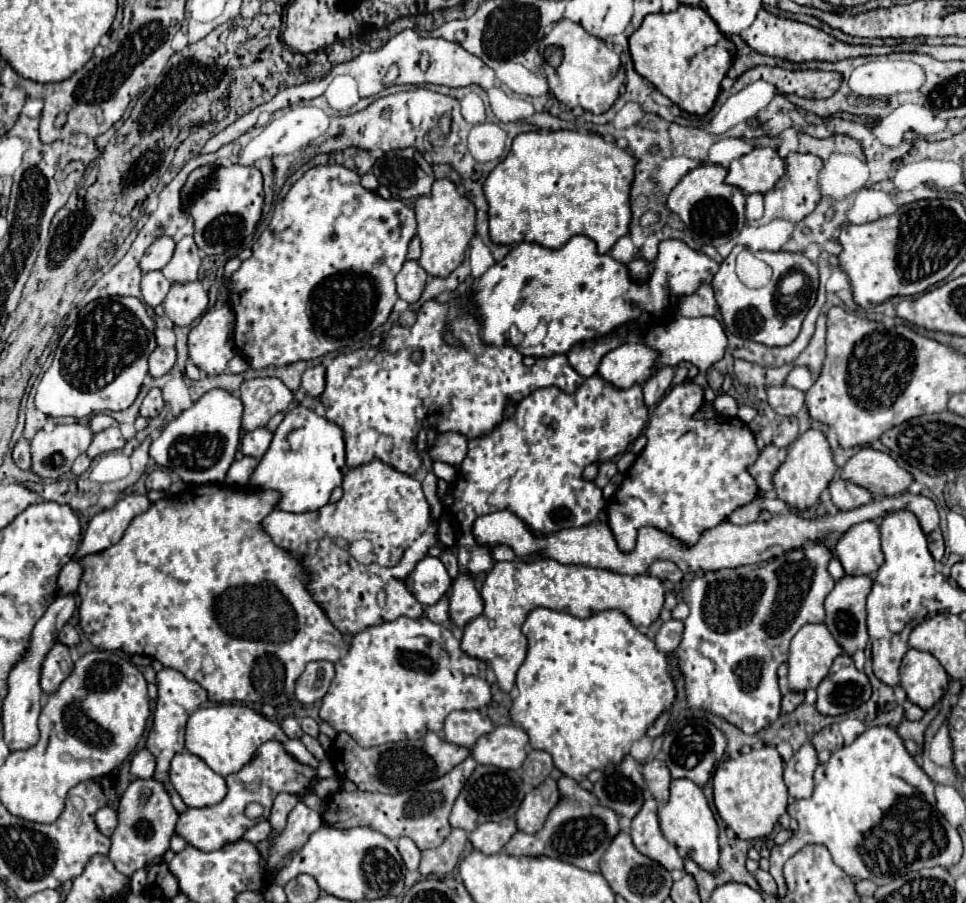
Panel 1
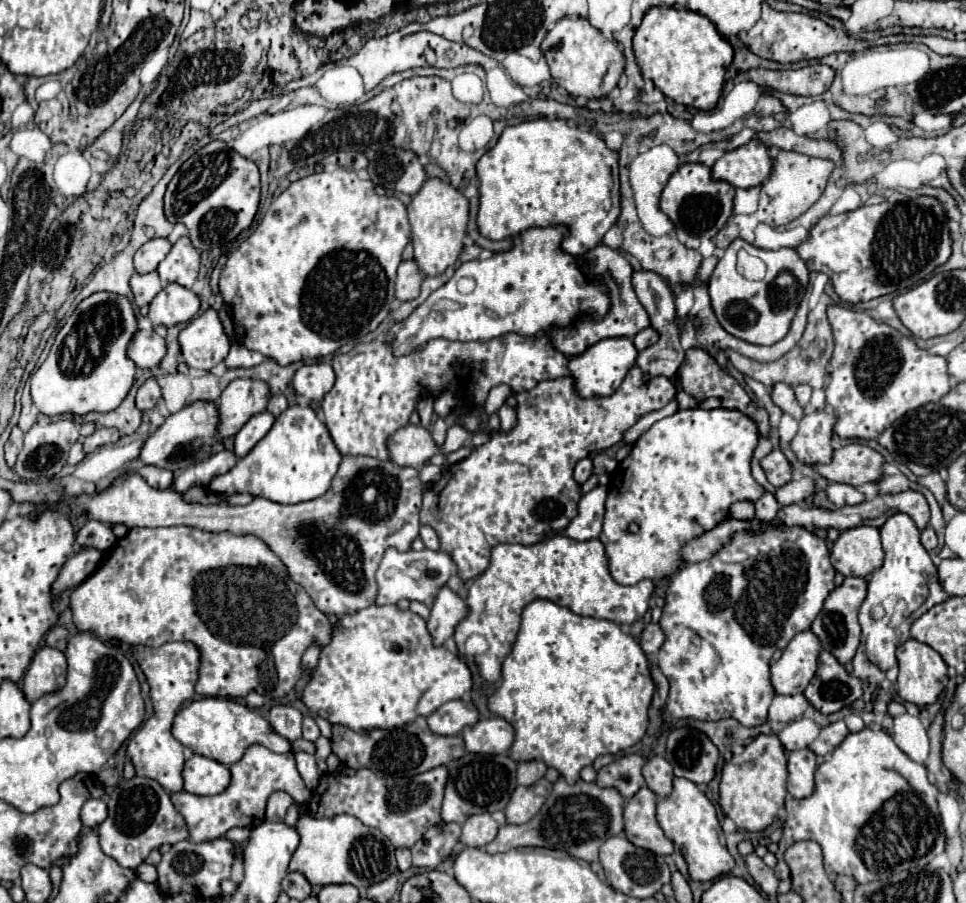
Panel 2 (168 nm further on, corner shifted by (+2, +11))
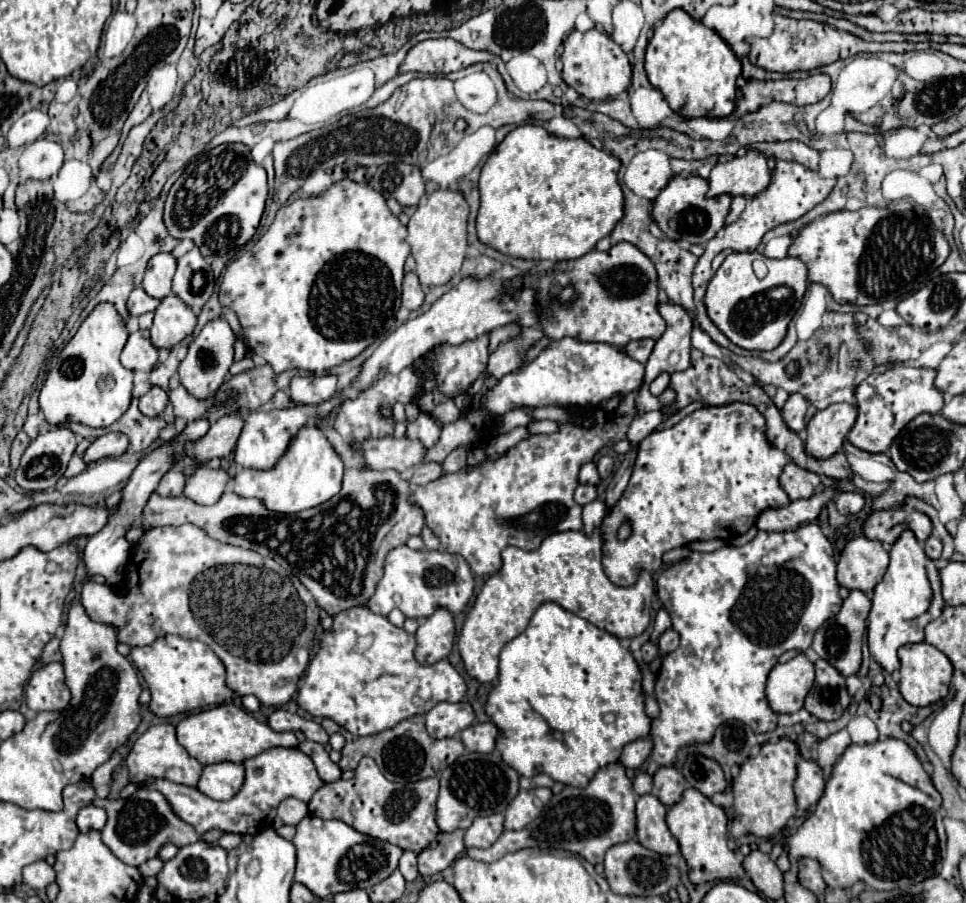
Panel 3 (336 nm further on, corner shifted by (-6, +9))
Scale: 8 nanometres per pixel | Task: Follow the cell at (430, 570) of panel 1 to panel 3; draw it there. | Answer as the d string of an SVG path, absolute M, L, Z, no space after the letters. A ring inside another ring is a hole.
M400 545L386 555L384 575L366 607L378 615L400 609L406 619L420 619L430 617L440 607L446 607L450 613L460 613L466 609L472 595L474 575L464 557L446 551L414 551Z

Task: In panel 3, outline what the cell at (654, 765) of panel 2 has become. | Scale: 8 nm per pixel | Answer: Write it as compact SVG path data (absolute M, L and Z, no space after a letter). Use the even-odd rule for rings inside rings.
M660 767L654 773L654 795L660 799L662 805L672 807L680 801L686 789L686 781L676 767Z

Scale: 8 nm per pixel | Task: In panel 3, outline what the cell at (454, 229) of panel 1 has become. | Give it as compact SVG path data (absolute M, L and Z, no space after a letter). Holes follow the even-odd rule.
M438 189L426 195L416 213L408 223L408 245L412 247L412 257L416 261L416 275L422 287L446 285L454 273L460 271L462 261L466 257L468 241L466 241L466 219L468 219L468 203L460 191Z

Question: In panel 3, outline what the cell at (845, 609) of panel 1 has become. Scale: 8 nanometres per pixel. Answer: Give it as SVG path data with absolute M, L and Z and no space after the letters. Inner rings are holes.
M850 591L848 599L842 603L838 615L828 619L814 635L812 649L818 653L820 659L828 661L834 669L838 669L844 677L858 673L862 661L862 639L866 633L866 619L870 613L870 599L862 591Z

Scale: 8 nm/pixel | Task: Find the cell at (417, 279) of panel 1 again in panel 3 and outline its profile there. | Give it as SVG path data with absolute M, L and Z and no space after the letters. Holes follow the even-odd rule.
M416 273L404 275L404 289L402 289L402 305L410 311L418 311L424 303L424 291L416 277Z

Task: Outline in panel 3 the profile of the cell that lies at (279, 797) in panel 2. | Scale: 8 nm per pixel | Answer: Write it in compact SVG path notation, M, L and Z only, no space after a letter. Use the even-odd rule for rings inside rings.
M284 799L278 805L278 821L284 825L298 825L308 815L308 805L300 799Z

